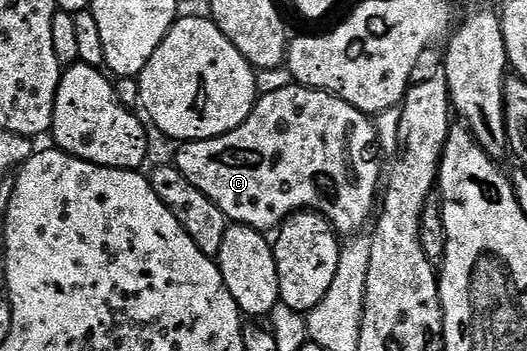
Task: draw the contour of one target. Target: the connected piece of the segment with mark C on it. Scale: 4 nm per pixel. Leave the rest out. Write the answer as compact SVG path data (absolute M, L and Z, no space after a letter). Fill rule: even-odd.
M293 84L261 95L248 120L235 130L208 140L181 143L177 147L176 165L231 223L274 232L294 214L317 211L330 221L339 235L345 236L364 229L370 213L376 210L373 194L382 174L382 162L378 159L378 134L370 122L373 121L367 115L335 94ZM353 134L362 134L362 163L358 171L350 167L350 137Z

